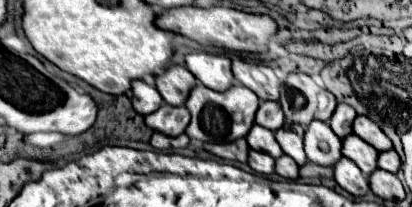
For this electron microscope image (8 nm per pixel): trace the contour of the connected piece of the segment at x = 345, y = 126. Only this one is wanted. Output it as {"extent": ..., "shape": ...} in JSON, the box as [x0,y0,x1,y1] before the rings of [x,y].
{"extent":[328,104,356,138],"shape":[[[338,104],[328,124],[338,138],[346,138],[348,134],[352,134],[352,120],[354,118],[356,118],[356,110],[352,110],[352,106]]]}

